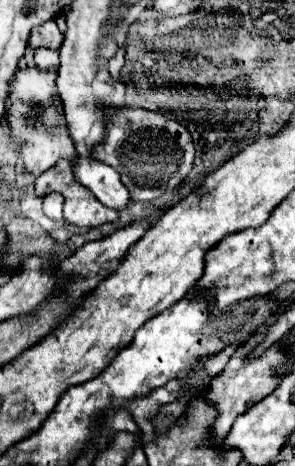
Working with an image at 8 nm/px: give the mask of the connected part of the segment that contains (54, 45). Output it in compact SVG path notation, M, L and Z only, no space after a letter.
M49 20L49 22L37 26L37 28L31 32L31 40L29 40L31 50L35 50L35 48L59 50L61 44L63 44L63 34L61 34L61 30L57 28L55 20Z

